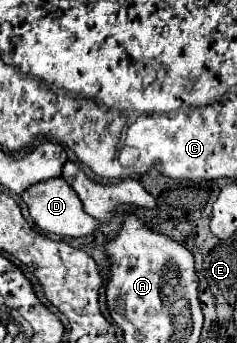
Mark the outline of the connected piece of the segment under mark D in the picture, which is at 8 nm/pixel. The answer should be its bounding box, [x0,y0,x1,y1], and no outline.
[20,177,98,237]

